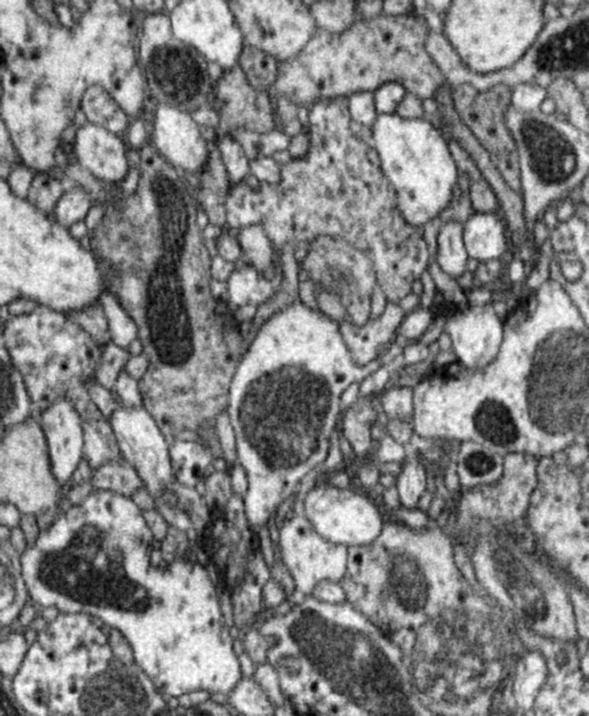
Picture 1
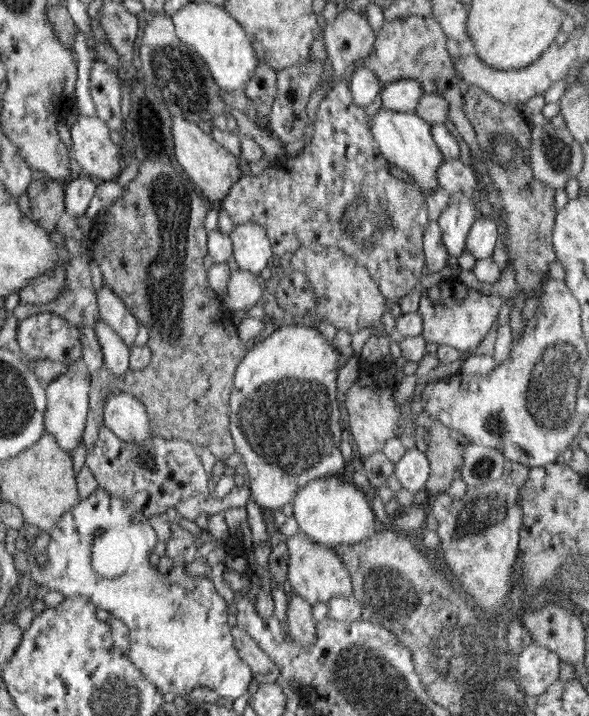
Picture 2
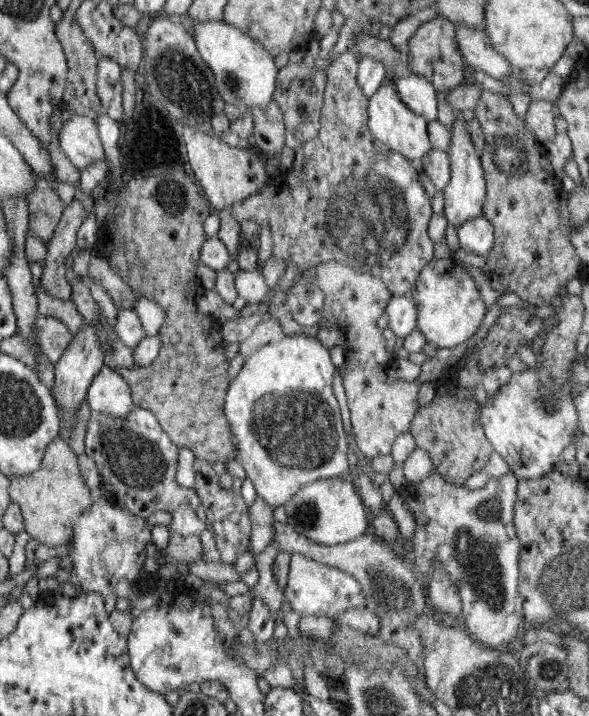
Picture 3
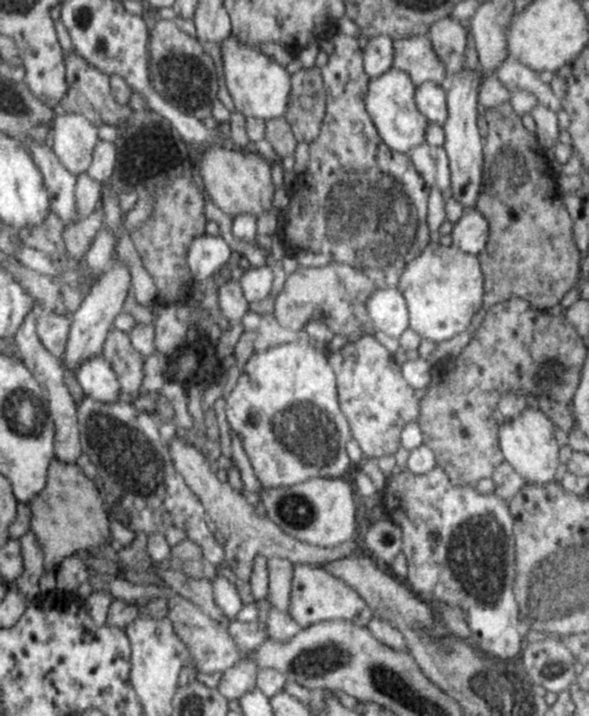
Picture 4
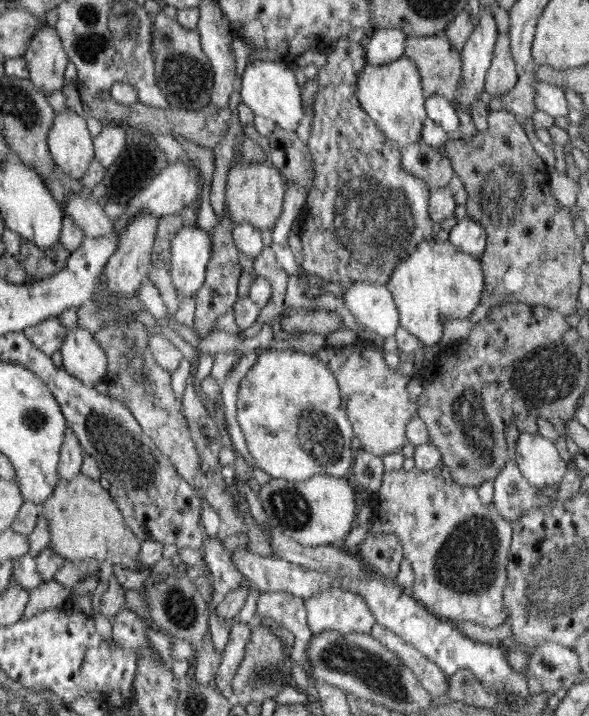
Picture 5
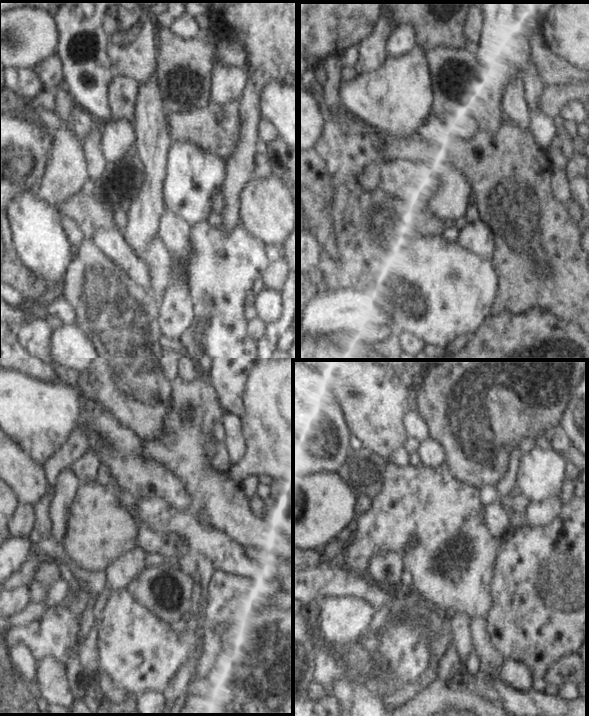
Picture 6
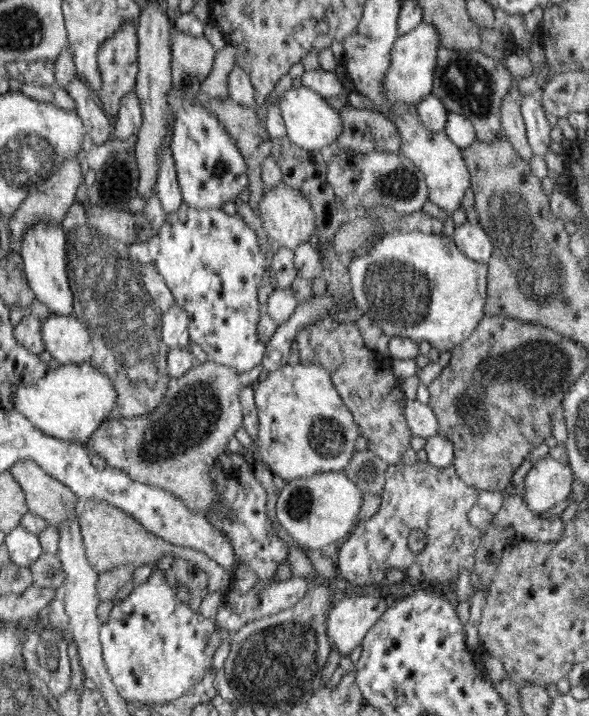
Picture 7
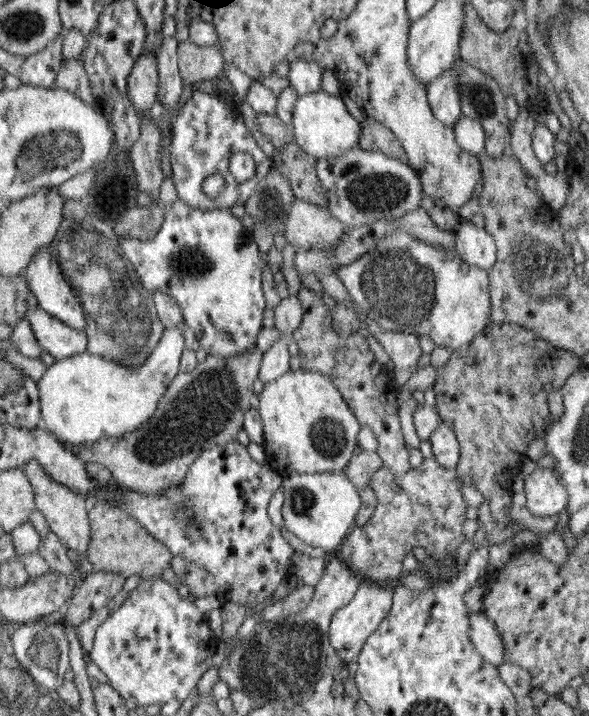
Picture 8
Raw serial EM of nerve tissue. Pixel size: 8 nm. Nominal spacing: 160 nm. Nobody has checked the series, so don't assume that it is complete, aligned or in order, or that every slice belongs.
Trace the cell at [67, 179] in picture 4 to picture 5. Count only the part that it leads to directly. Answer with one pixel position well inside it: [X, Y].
[88, 213]

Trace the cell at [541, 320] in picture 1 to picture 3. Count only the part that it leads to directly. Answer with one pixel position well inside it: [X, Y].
[530, 422]

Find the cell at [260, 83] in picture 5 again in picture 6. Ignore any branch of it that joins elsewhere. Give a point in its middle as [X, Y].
[289, 110]

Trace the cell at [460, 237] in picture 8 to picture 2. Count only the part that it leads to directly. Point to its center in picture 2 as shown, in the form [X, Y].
[482, 238]

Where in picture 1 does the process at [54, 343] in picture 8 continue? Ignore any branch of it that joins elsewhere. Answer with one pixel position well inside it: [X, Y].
[141, 444]

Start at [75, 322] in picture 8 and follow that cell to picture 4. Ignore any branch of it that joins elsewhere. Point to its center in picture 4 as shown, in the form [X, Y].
[6, 174]

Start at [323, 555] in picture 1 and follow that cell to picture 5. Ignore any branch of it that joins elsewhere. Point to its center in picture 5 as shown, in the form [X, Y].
[339, 609]

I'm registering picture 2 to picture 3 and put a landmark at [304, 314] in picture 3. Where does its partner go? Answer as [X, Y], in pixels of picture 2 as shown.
[304, 314]

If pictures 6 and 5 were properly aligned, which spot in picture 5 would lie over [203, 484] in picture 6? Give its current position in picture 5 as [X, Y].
[209, 484]

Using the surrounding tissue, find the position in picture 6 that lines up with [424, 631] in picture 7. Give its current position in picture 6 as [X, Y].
[421, 630]

